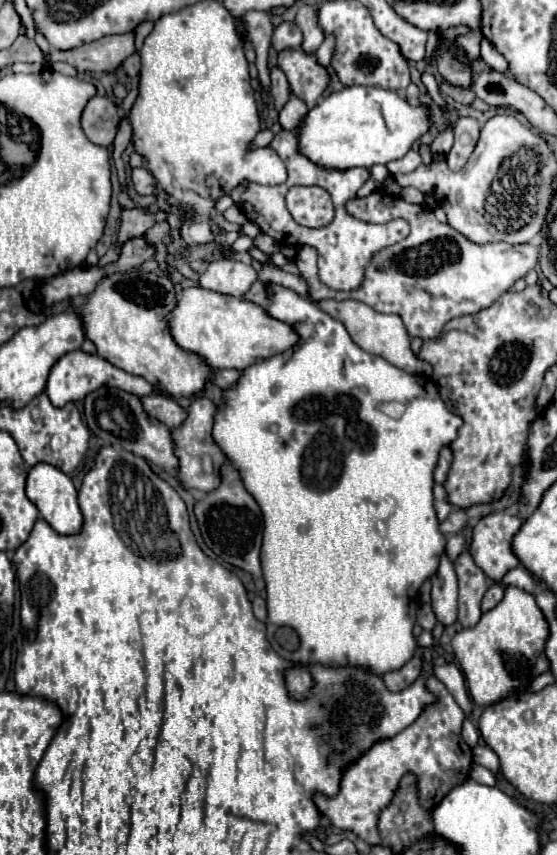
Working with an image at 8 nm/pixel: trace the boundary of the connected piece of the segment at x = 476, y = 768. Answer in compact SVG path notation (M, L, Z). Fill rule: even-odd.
M473 763L469 776L480 784L487 786L495 786L497 782L495 775L491 771L476 763Z

